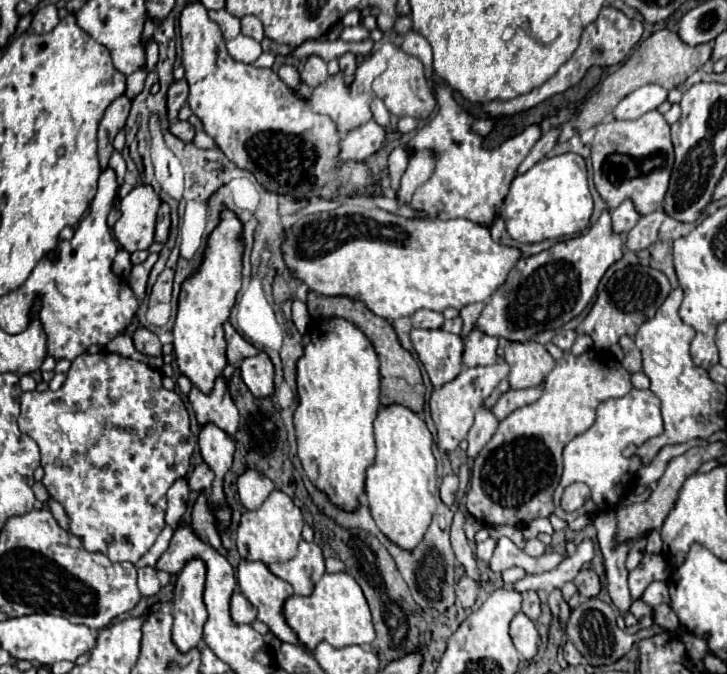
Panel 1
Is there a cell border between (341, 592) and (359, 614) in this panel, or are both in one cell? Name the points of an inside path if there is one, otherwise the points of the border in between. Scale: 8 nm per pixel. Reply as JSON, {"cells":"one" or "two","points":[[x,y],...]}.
{"cells":"one","points":[[342,611]]}

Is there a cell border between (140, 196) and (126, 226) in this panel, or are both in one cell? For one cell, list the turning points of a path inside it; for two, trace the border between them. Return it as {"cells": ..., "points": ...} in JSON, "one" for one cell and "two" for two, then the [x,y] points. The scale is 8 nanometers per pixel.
{"cells":"one","points":[[133,211]]}

